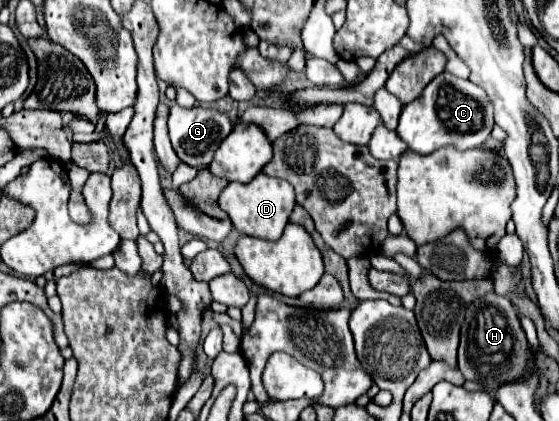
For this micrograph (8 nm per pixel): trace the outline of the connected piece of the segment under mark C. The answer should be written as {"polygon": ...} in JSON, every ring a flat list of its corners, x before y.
{"polygon":[[447,71,437,75,423,93,403,105,397,135,409,145,415,153,431,153,443,145,455,145,457,149,471,149,483,145,493,129,493,105,489,105,489,97,485,91,471,83,469,79,459,79]]}

